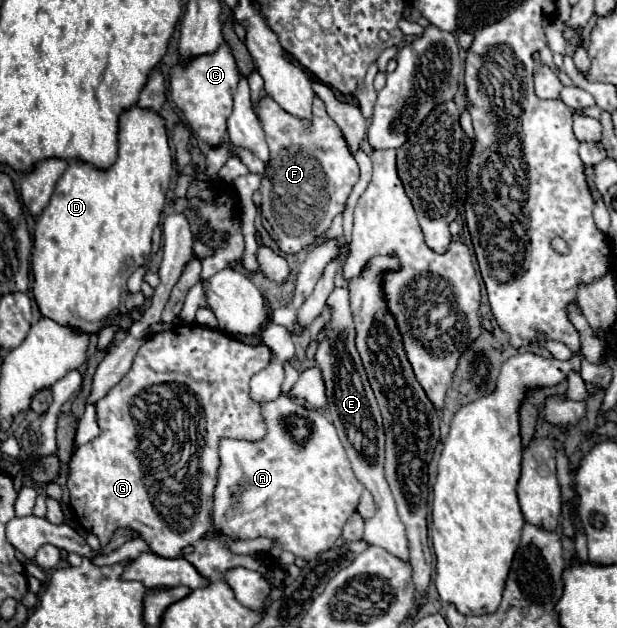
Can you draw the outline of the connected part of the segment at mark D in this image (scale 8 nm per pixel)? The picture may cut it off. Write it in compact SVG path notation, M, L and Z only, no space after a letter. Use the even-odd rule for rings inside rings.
M133 105L129 109L125 109L119 115L119 155L117 161L109 167L109 169L97 169L95 165L81 161L81 159L71 159L69 167L65 169L65 173L59 177L55 191L49 199L49 205L45 207L45 211L37 217L37 225L35 225L35 241L33 241L33 255L31 255L31 265L33 265L33 295L35 301L39 305L39 311L43 317L49 317L61 325L73 325L79 327L83 331L91 331L97 333L101 331L101 327L109 321L111 311L125 311L125 299L127 299L127 279L129 275L141 267L147 259L147 255L151 253L151 235L153 229L159 225L159 217L165 205L165 193L169 189L169 181L171 181L171 171L173 171L173 153L169 149L169 141L167 141L167 131L165 131L165 119L157 113L157 111L141 111L141 107Z

